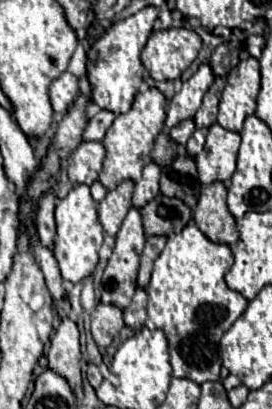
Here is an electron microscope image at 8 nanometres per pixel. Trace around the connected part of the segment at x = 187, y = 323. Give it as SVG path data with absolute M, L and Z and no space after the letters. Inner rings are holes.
M193 223L167 239L147 285L147 315L157 329L165 331L173 377L187 377L195 383L217 381L221 371L219 339L247 309L247 299L229 289L223 275L231 269L233 255L227 245L209 241Z

